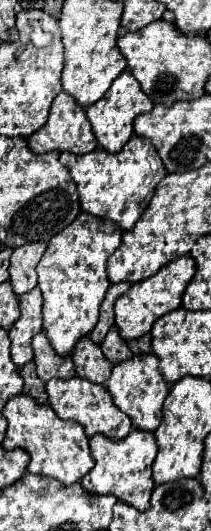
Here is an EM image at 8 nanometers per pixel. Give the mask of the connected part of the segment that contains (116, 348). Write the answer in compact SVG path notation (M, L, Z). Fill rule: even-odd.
M112 327L104 339L104 343L100 345L102 347L102 353L104 357L110 361L110 363L120 363L120 361L126 361L132 357L132 351L128 349L126 341L118 335L118 329Z

